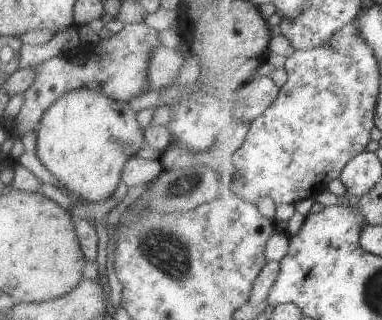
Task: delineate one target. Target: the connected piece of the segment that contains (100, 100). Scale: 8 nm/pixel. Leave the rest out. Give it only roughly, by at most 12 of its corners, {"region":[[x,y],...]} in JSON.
{"region":[[70,90],[36,156],[72,201],[106,200],[144,147],[127,101]]}

